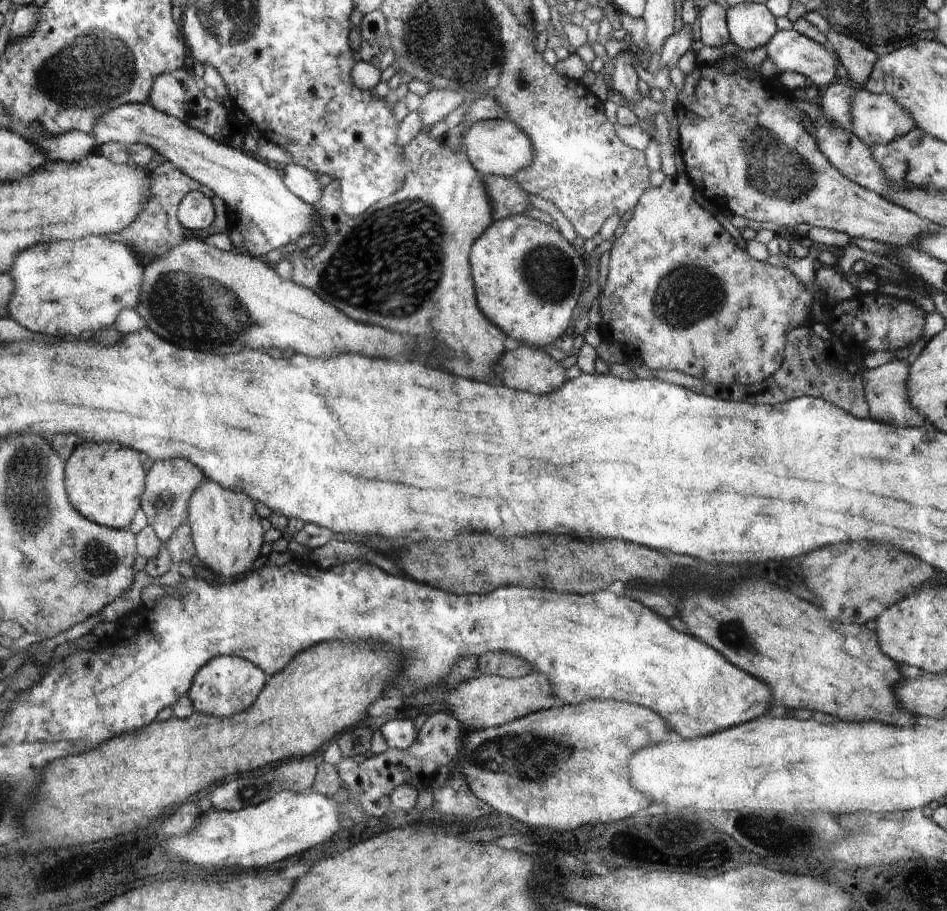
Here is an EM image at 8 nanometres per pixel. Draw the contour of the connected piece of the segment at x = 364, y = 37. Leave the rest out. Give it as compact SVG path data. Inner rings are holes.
M381 11L365 14L360 25L360 50L357 54L364 62L374 64L380 73L390 65L394 65L395 58L390 48L390 34L387 30L387 20Z

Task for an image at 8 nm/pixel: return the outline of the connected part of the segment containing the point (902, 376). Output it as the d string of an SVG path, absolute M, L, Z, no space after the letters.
M890 360L881 366L863 371L865 392L870 404L871 418L884 424L908 427L928 427L930 424L920 416L919 409L911 403L910 393L907 389L908 362L904 360Z

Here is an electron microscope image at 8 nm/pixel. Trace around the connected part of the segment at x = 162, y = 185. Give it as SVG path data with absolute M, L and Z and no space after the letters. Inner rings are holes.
M172 161L162 163L152 172L152 202L148 204L148 208L144 208L139 219L122 234L142 260L149 262L166 256L191 234L180 222L179 208L183 200L191 192L198 191L200 186L202 186L200 181L182 172Z

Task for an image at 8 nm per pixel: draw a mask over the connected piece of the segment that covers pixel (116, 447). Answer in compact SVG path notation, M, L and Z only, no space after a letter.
M86 442L78 446L74 456L68 460L68 494L72 496L72 502L80 508L84 516L98 522L108 528L128 530L134 522L134 516L138 510L143 509L143 496L147 491L146 470L142 464L142 458L136 450L124 448L120 444L96 444Z

